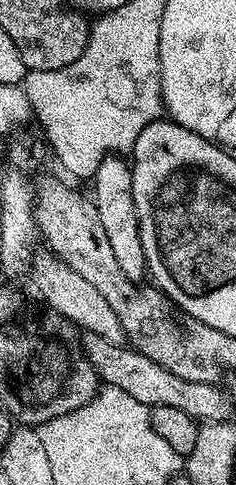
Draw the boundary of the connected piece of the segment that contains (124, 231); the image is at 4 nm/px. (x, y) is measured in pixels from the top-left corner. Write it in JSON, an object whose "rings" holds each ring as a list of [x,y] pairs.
{"rings":[[[116,153],[105,155],[90,186],[92,186],[90,195],[98,209],[98,218],[106,228],[106,238],[110,240],[110,249],[114,249],[114,257],[118,257],[118,265],[122,265],[122,271],[131,279],[143,280],[142,277],[145,278],[148,270],[149,256],[144,255],[146,244],[140,236],[138,213],[134,209],[132,168],[129,160]]]}

